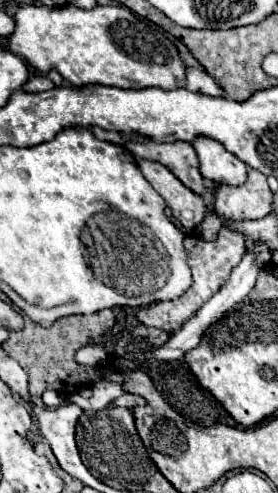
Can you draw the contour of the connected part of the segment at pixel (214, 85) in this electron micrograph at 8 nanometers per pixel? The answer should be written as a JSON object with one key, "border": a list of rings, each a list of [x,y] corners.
{"border":[[[187,68],[187,90],[195,90],[207,96],[223,96],[223,88],[219,86],[219,82],[215,78],[211,78],[207,72],[195,70],[195,68]]]}

